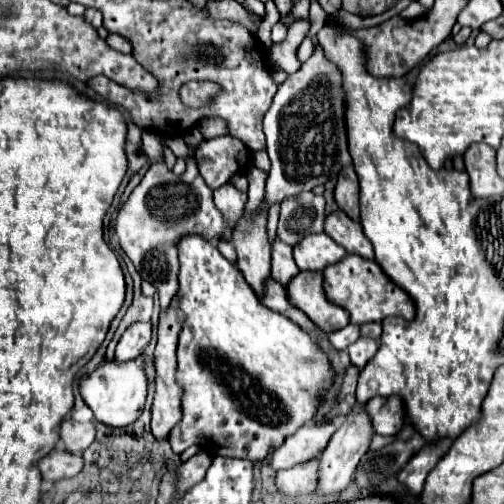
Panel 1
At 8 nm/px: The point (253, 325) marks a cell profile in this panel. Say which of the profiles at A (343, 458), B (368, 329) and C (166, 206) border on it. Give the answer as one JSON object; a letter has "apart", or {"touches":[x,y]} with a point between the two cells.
{"A":"apart","B":"apart","C":{"touches":[177,254]}}

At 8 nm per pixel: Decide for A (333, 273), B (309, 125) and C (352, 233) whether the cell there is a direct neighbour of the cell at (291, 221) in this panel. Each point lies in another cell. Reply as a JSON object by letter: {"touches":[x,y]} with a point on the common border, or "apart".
{"A":"apart","B":{"touches":[296,195]},"C":{"touches":[323,224]}}

